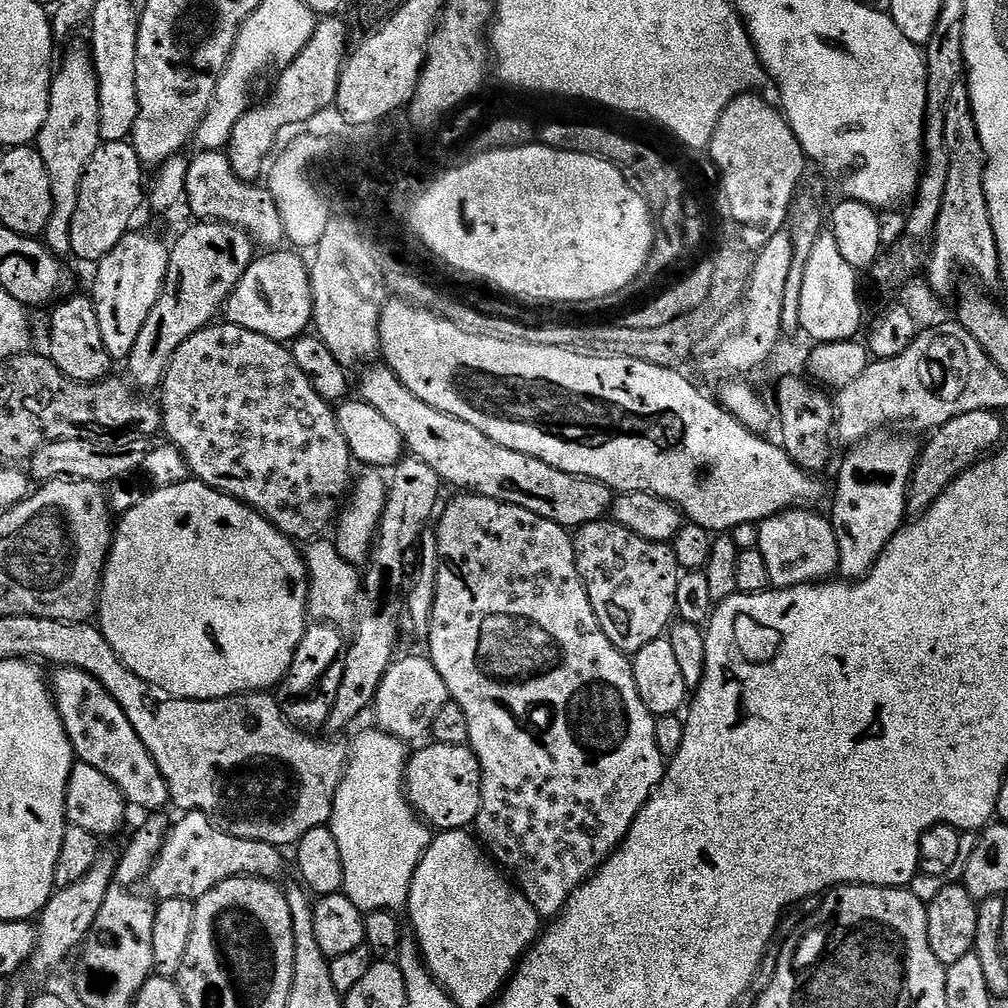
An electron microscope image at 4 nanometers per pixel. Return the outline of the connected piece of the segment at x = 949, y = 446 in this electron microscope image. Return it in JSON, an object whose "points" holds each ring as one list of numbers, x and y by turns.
{"points":[[986,410,958,414,958,418,950,418,950,422,927,437,928,445,919,449,916,465,912,468,912,480,908,484,909,517,921,516,963,472,991,456,1000,447,1005,436,1004,424,998,417,996,412]]}

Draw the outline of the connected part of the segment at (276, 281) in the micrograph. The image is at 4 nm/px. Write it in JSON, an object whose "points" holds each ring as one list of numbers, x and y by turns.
{"points":[[268,250,263,253,265,256,257,255,253,259,223,306,222,316,227,323,281,342,299,340,309,331,312,324,310,268,300,257,303,255,292,250,284,251]]}

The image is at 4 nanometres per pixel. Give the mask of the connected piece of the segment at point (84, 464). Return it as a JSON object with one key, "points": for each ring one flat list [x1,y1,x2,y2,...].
{"points":[[117,436,106,440,59,440,42,446,30,457,33,481,47,482,57,478,85,480,101,486,111,485,133,475,144,462,150,449,147,436]]}

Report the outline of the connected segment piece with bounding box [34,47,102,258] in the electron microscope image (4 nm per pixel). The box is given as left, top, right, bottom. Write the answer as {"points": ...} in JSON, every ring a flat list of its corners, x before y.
{"points":[[87,47,74,48,67,54,61,66,59,63,55,69,46,122,34,141,34,147,39,152,42,162,46,162,52,191,50,220,46,222,42,240,50,251,61,258,71,253,70,222,74,222,82,174,86,174,86,166,90,158,94,158,94,150,98,150,100,143,102,141,98,130,98,74,91,51]]}

